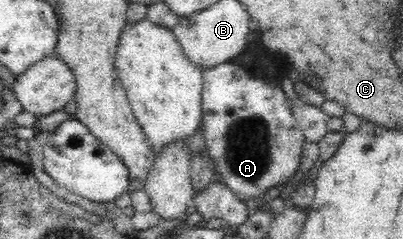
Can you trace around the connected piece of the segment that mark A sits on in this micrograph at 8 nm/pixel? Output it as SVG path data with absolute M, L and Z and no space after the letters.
M221 62L210 68L203 68L202 126L206 137L206 149L209 159L214 163L217 178L222 179L236 199L246 202L262 198L272 187L286 182L300 164L304 138L300 126L292 111L292 101L284 87L270 77L258 77L248 74L240 64Z

